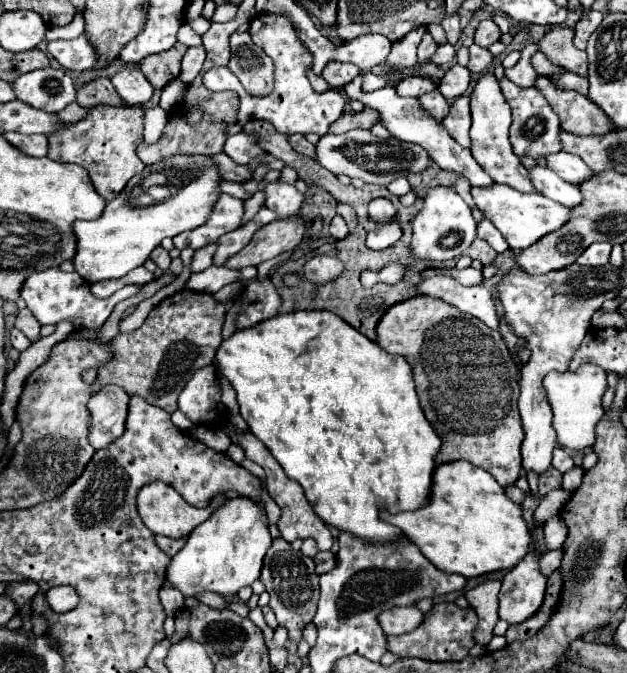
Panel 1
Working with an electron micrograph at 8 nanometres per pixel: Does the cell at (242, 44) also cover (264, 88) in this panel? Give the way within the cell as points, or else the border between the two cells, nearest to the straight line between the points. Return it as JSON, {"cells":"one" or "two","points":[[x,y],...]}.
{"cells":"one","points":[[254,67]]}

